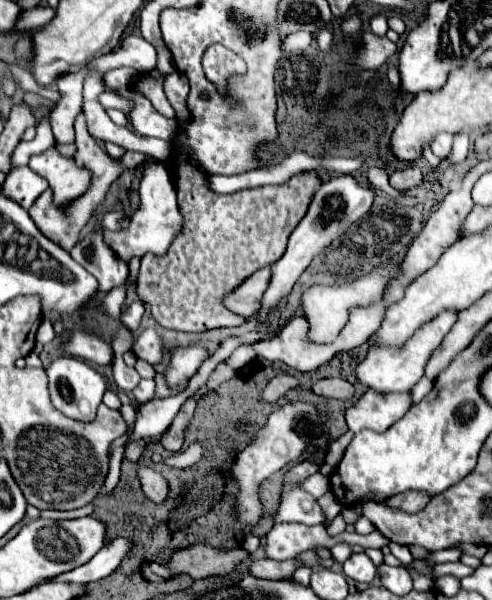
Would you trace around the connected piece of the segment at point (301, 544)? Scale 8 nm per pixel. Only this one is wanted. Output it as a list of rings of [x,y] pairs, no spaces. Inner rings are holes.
[[[289,523],[289,525],[275,525],[269,531],[265,551],[267,551],[267,557],[283,561],[283,559],[293,559],[307,549],[331,547],[341,541],[345,541],[349,545],[362,545],[367,542],[367,545],[376,549],[381,549],[390,543],[389,539],[377,530],[365,536],[345,530],[335,537],[329,537],[323,525]]]

